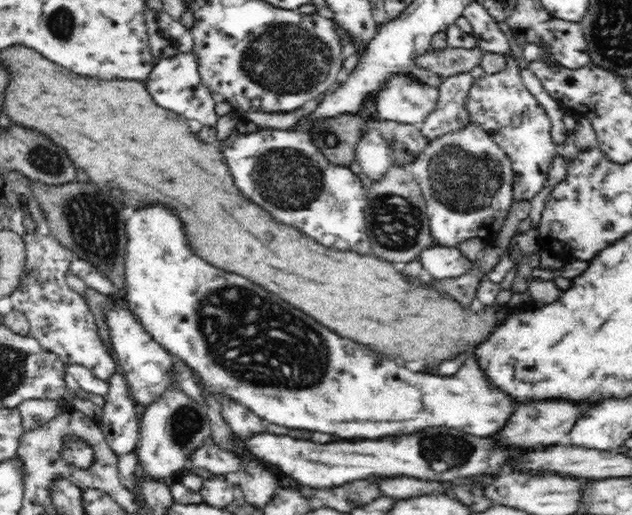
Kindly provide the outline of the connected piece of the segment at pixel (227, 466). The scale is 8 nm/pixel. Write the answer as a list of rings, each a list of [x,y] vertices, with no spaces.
[[[212,440],[203,444],[190,456],[191,464],[188,467],[193,471],[209,471],[214,475],[229,475],[241,470],[245,460],[221,449]]]

